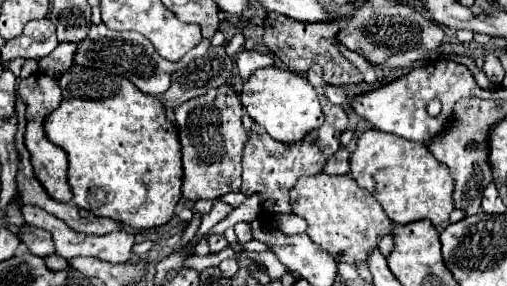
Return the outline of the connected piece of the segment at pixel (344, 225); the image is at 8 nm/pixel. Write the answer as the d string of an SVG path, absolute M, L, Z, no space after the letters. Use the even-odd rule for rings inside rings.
M322 172L318 176L300 178L290 190L290 204L294 214L308 222L306 234L310 240L330 252L338 262L364 262L368 252L378 246L380 236L392 232L390 218L378 200L374 200L370 192L362 190L348 174L330 176Z

